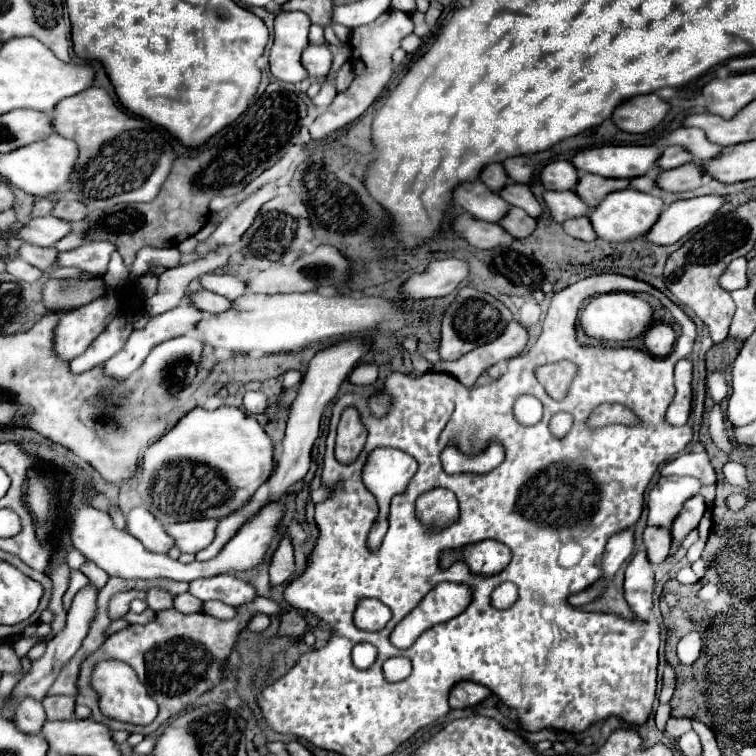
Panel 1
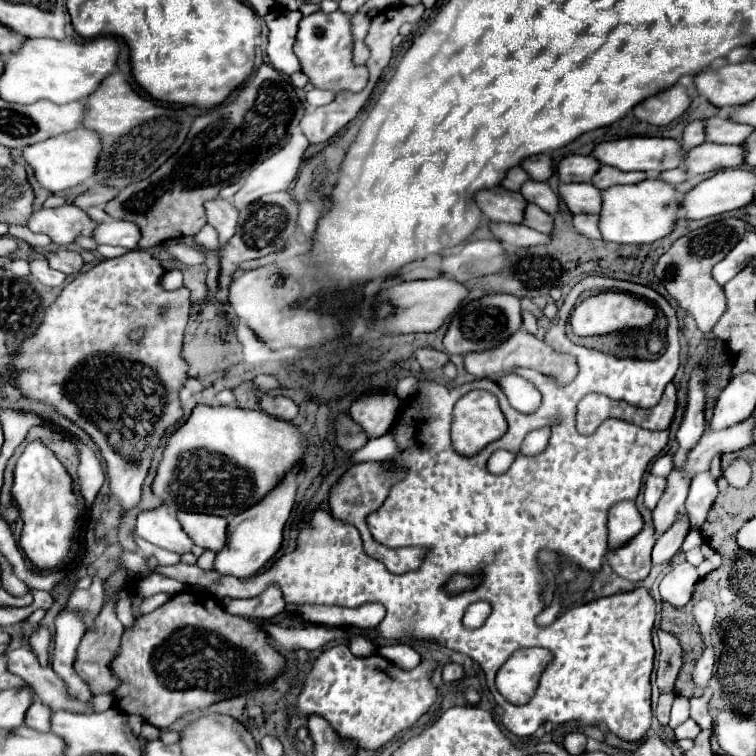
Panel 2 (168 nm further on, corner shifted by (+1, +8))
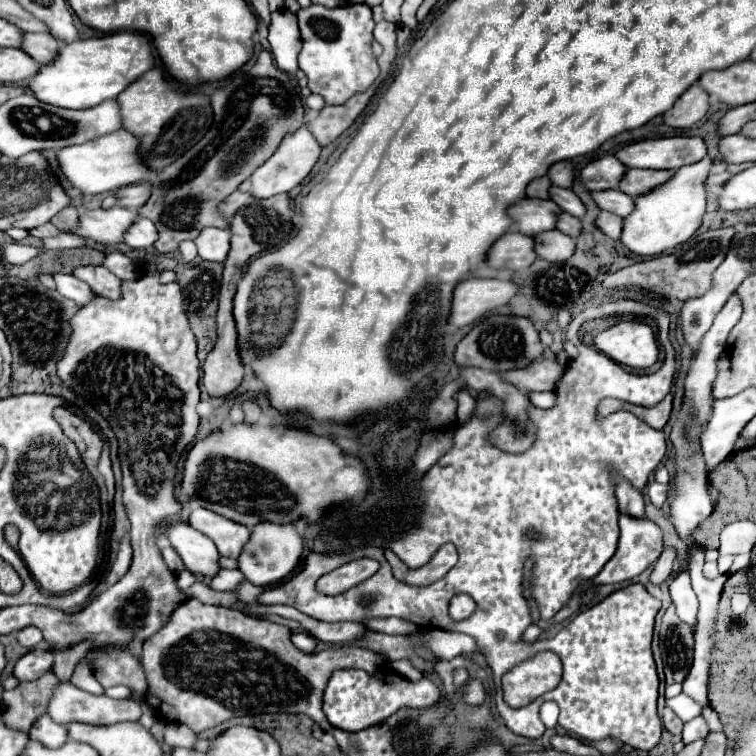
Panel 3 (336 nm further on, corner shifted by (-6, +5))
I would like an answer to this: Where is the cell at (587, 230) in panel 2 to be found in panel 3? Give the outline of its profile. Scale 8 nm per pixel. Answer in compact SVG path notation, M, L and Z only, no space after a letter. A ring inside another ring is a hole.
M601 211L599 217L597 217L597 221L595 221L595 225L597 225L607 237L619 239L621 227L623 227L621 221L623 221L623 219L619 219L617 215L611 215L611 213L607 213L607 211Z

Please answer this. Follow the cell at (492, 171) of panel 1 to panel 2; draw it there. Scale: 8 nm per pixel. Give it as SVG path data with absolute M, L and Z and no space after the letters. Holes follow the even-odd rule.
M516 166L516 168L512 168L512 170L508 172L508 176L506 176L506 180L502 182L502 186L508 188L508 190L520 190L520 186L522 186L526 180L530 180L530 176L528 176L520 166Z

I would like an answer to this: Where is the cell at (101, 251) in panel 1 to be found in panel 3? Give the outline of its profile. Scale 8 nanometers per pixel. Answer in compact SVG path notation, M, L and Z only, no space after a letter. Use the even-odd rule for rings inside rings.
M135 219L135 223L125 231L125 245L131 249L149 249L157 239L155 225L149 219Z

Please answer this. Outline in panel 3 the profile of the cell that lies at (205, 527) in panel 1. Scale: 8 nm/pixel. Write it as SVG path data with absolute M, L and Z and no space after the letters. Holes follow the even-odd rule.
M195 509L189 517L189 525L207 535L217 545L219 555L223 557L237 559L243 543L247 543L249 539L247 527L231 523L231 519L223 519L221 515L215 515L207 509Z

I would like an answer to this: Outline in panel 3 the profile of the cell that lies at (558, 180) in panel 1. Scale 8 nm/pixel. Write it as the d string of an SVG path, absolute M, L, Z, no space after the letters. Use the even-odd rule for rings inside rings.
M605 155L601 159L587 163L581 169L579 177L581 177L581 183L589 183L589 187L585 187L587 191L613 189L613 187L617 187L625 169L627 167L623 167L623 163L619 163L619 159L615 159L613 155Z

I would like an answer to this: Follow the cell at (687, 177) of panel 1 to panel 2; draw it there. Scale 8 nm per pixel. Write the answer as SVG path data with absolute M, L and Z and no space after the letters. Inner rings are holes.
M704 142L686 154L684 164L690 174L706 174L706 172L718 172L724 168L742 166L744 156L746 156L746 148L742 144L728 146L728 144Z

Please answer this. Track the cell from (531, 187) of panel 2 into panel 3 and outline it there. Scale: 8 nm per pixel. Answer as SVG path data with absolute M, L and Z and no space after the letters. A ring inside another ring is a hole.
M551 187L549 189L549 197L553 203L557 203L561 207L561 211L573 215L573 217L583 217L585 207L583 203L577 199L577 195L571 189L563 189L563 187Z

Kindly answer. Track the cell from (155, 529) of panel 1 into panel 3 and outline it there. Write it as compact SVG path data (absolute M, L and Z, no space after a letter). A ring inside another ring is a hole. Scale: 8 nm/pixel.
M185 521L167 523L163 527L163 533L169 539L171 547L183 559L185 569L211 577L219 571L219 553L215 543L207 535L195 531Z

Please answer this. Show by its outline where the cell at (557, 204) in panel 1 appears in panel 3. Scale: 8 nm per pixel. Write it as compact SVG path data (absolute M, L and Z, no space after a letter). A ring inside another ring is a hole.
M619 189L595 191L595 193L591 193L591 197L599 209L615 213L619 217L627 217L631 213L631 207L633 207L633 199L629 195L623 195Z

